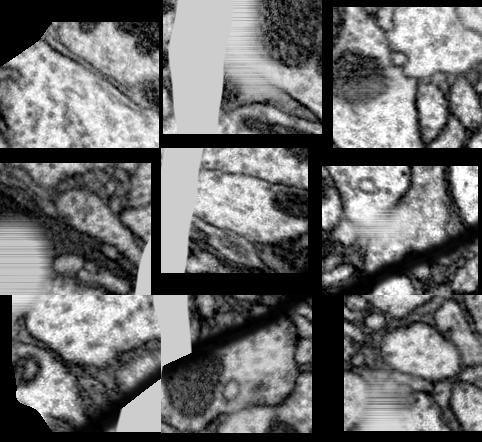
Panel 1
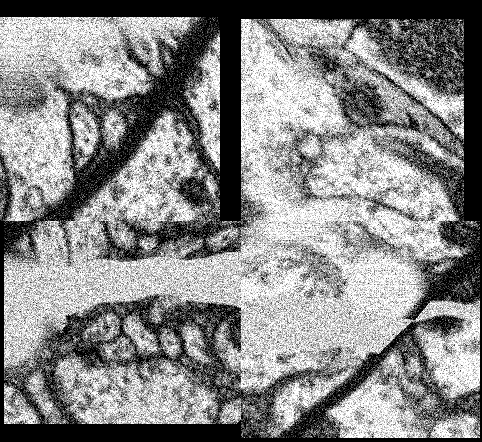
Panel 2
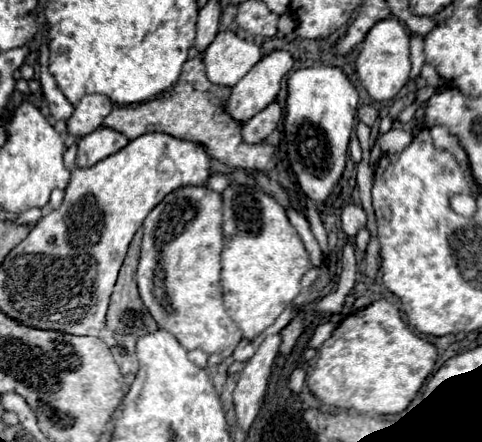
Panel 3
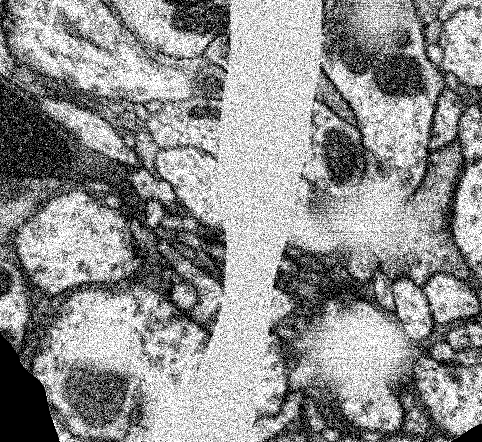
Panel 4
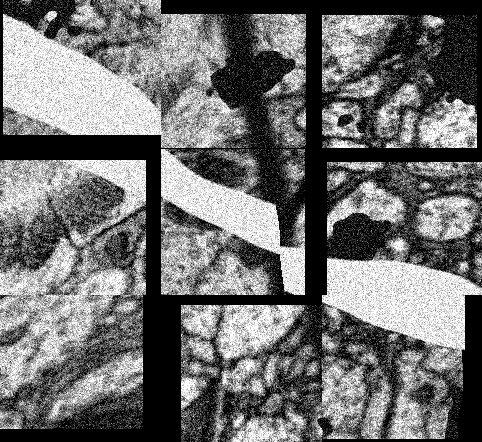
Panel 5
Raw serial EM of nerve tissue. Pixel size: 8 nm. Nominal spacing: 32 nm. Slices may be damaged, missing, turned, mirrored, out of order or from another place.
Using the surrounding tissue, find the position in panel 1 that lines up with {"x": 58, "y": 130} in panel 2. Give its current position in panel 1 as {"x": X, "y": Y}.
{"x": 404, "y": 113}

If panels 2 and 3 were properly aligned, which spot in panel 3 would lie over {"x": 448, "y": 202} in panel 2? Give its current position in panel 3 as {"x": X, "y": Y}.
{"x": 184, "y": 235}

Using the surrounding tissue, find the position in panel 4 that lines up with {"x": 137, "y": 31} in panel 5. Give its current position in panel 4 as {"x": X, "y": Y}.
{"x": 428, "y": 23}

